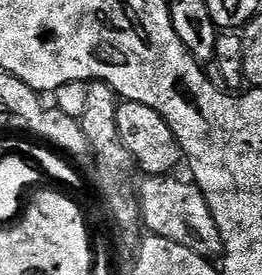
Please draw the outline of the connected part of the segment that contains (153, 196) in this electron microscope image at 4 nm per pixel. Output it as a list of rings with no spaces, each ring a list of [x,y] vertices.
[[[148,176],[138,186],[143,229],[149,235],[157,234],[166,240],[174,240],[174,244],[182,244],[182,248],[190,248],[190,252],[198,252],[198,256],[203,258],[219,259],[224,252],[224,238],[220,235],[220,229],[206,204],[203,192],[191,181],[183,182],[176,177]]]

